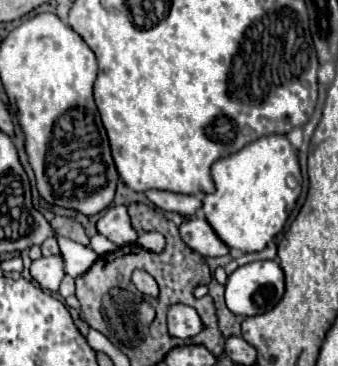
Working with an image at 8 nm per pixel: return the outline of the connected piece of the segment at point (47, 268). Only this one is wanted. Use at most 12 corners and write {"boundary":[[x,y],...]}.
{"boundary":[[59,256],[39,258],[29,268],[43,290],[59,290],[65,276]]}

